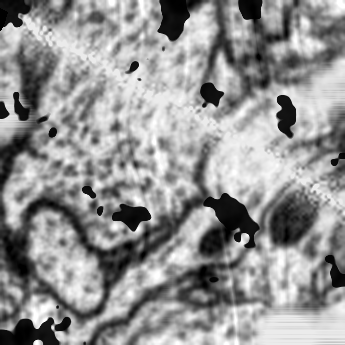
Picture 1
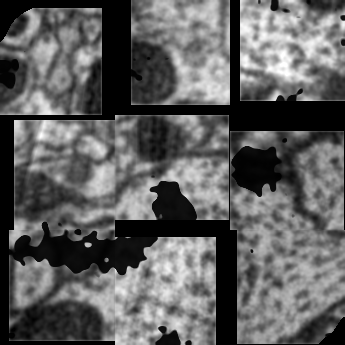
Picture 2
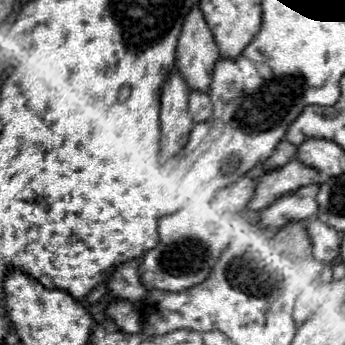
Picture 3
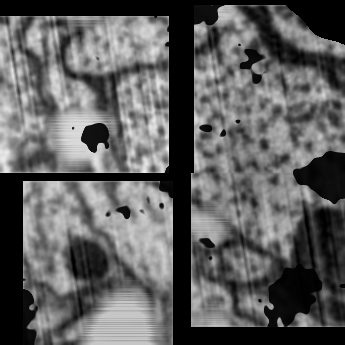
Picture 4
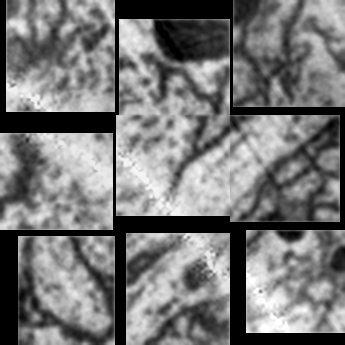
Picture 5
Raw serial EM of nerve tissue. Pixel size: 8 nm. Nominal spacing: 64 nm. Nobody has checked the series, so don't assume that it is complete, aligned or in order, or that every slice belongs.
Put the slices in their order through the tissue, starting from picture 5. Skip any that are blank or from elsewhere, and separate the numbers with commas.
5, 4, 1, 3, 2

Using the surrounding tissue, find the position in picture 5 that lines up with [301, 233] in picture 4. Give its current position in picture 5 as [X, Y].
[188, 59]

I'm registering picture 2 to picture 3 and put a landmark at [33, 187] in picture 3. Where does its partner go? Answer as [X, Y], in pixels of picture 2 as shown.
[259, 283]

